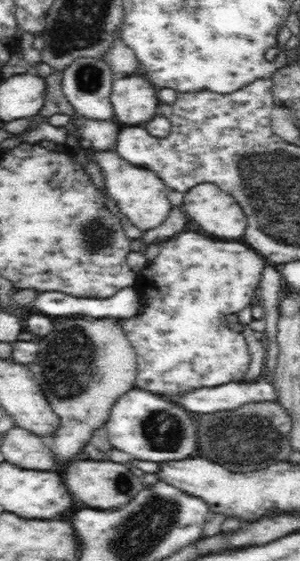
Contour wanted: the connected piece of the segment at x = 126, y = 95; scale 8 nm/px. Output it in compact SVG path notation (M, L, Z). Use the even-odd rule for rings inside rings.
M141 73L116 77L110 95L115 122L120 126L141 126L159 114L158 89Z

